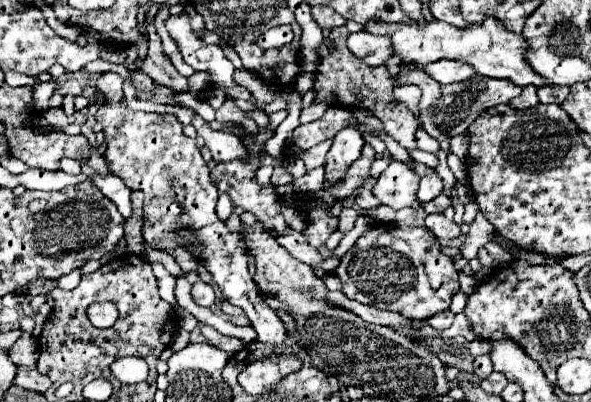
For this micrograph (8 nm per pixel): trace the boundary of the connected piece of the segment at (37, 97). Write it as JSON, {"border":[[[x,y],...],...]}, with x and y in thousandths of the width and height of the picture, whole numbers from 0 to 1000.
{"border":[[[93,194],[78,204],[66,204],[56,211],[56,251],[63,266],[63,284],[73,289],[74,281],[83,271],[83,244],[90,239],[96,219],[96,204]]]}

